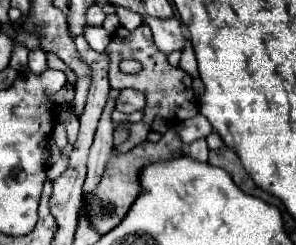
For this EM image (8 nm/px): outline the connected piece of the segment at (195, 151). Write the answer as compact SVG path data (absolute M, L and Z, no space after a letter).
M194 140L190 146L188 146L188 156L196 162L206 162L208 160L208 146L206 146L206 140Z

